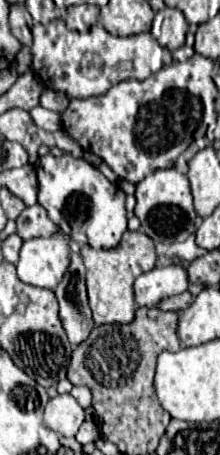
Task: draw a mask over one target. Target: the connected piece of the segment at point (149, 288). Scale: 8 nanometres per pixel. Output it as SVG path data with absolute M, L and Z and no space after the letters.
M176 264L154 268L138 276L134 282L136 302L138 306L146 306L146 308L154 308L164 298L182 294L184 290L188 290L188 274L182 266Z

